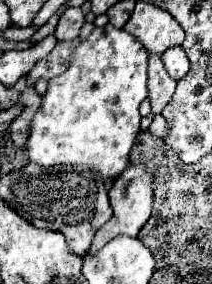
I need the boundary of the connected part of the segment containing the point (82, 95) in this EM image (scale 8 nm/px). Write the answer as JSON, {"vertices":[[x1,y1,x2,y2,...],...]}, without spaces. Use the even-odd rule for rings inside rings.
{"vertices":[[113,25,95,27,93,33,79,43,79,47,71,55,69,67,49,79,47,91,41,97,41,107,33,115,29,123,29,137,21,149,29,163,37,163,45,169,53,169,57,165,87,165,95,173,99,173,105,181,117,179,129,163,129,153,139,133,139,103,147,97,147,51,131,33,125,29,117,29]]}

